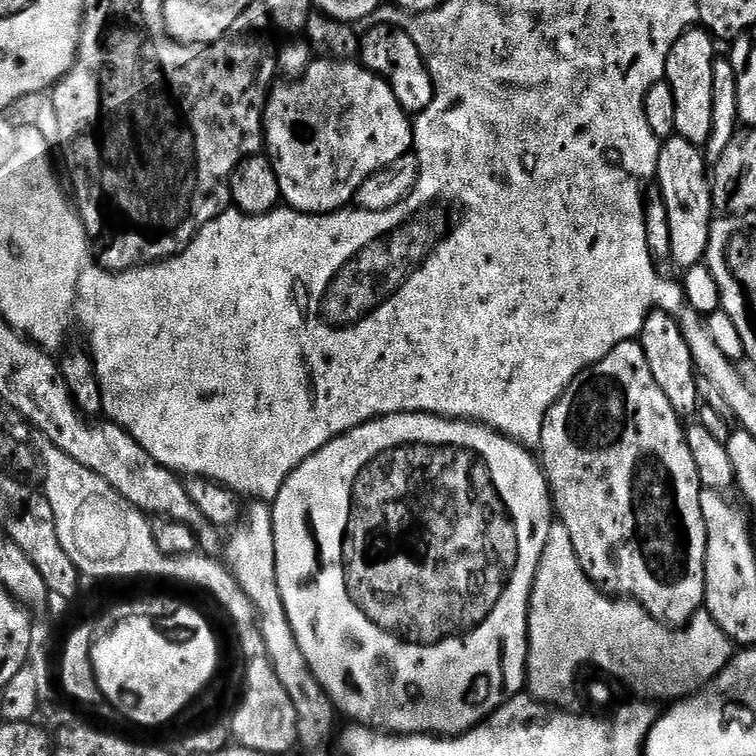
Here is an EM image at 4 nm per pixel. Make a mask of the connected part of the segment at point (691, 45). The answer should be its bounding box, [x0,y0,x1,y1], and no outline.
[664,26,718,146]

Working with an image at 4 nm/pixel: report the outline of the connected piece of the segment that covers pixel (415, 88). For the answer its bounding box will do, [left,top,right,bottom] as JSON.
[358,24,434,114]

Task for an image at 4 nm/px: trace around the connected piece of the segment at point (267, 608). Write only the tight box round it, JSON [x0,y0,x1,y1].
[222,502,338,752]

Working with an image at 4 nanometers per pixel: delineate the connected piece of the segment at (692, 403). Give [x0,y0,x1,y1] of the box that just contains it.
[638,312,702,418]

